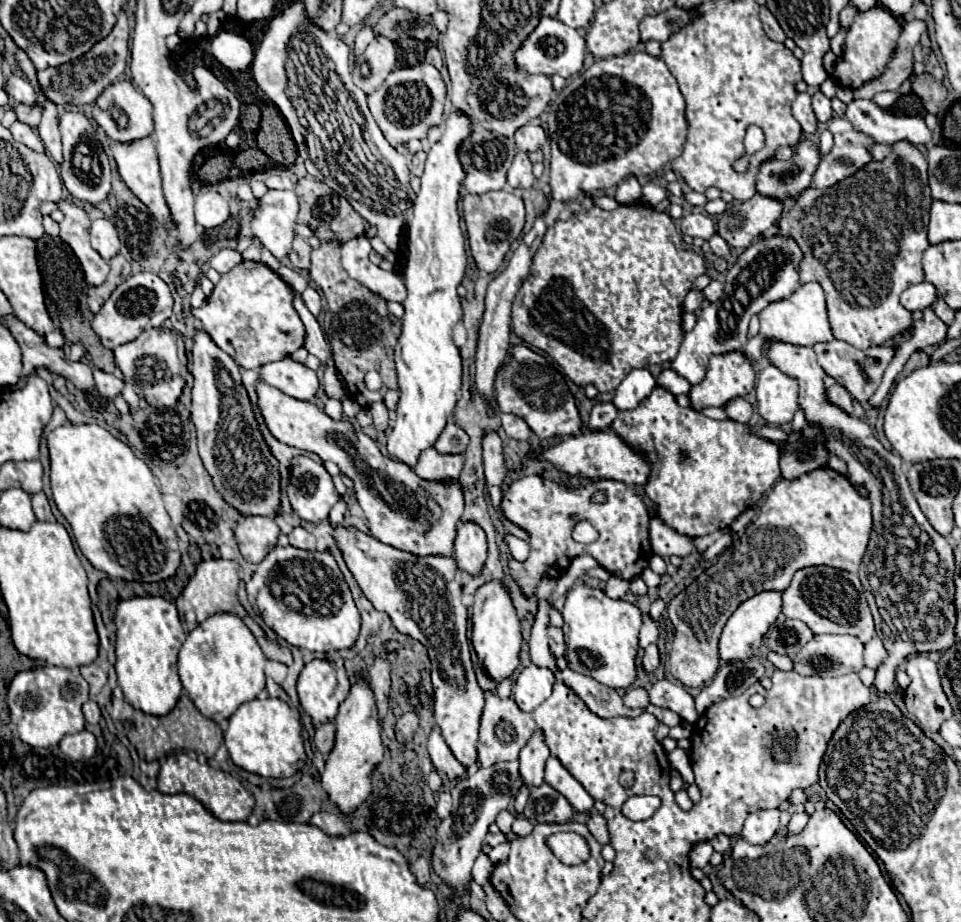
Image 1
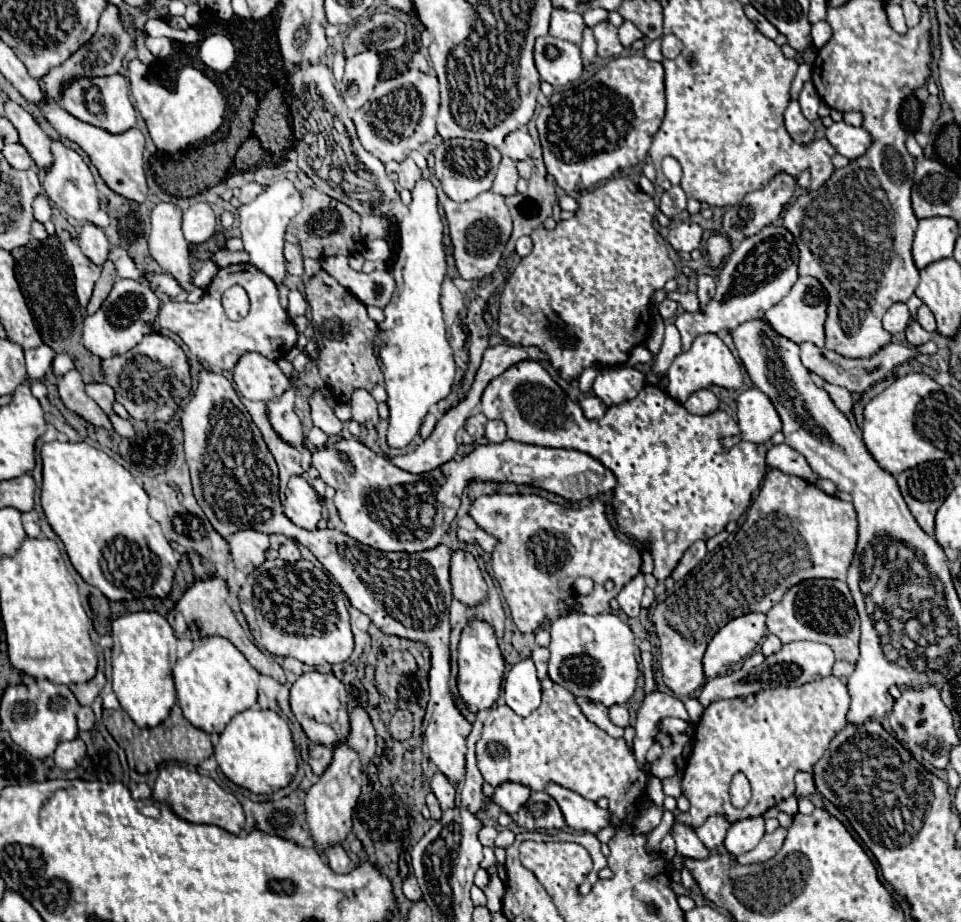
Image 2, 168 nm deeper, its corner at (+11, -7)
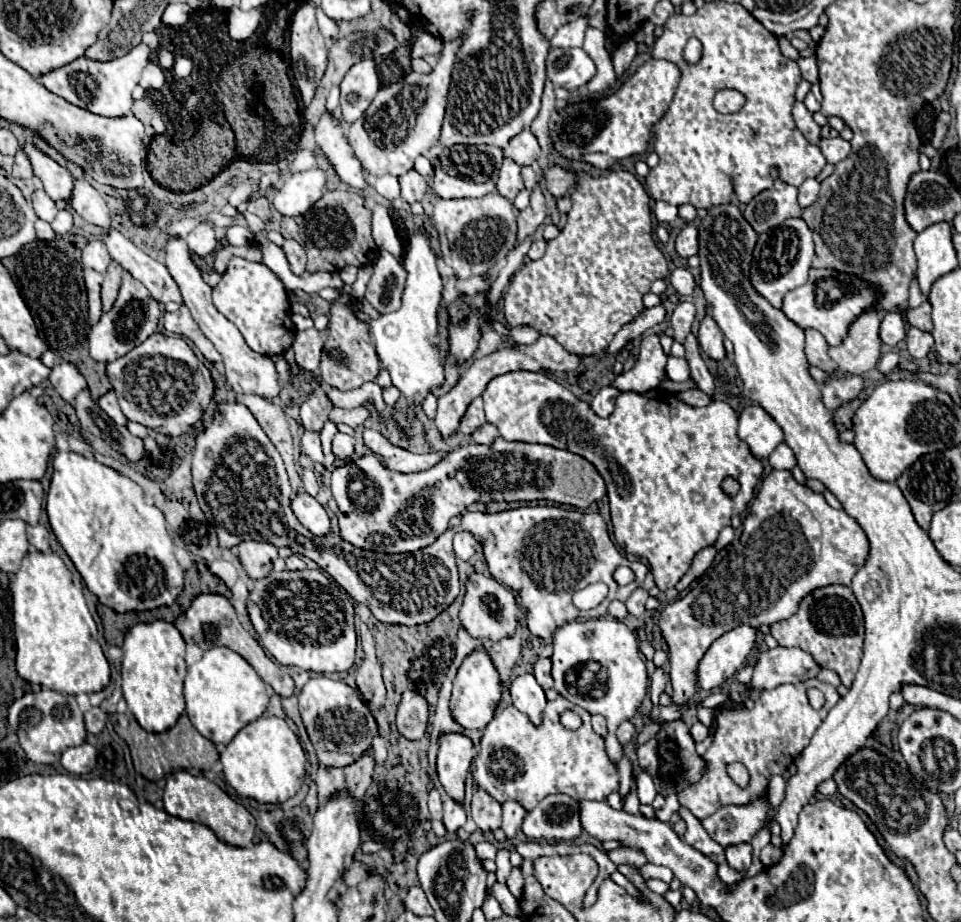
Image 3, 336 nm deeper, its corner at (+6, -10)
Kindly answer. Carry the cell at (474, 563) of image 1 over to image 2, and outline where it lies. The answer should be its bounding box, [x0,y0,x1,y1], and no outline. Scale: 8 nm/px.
[450,550,486,606]

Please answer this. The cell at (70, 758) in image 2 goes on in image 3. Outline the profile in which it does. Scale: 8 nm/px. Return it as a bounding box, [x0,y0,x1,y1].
[61,743,97,775]

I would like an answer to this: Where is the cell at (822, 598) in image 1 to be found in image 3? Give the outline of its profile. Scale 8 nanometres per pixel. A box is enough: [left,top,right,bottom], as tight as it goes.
[771,585,863,687]

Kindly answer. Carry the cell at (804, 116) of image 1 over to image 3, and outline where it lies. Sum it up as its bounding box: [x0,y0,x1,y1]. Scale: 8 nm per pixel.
[793,103,819,145]

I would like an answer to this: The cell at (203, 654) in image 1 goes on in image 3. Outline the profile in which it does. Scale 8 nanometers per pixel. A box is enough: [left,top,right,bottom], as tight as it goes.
[185,647,269,745]

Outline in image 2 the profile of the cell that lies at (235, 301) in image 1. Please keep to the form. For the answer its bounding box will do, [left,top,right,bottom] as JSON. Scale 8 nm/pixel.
[158,264,298,370]

